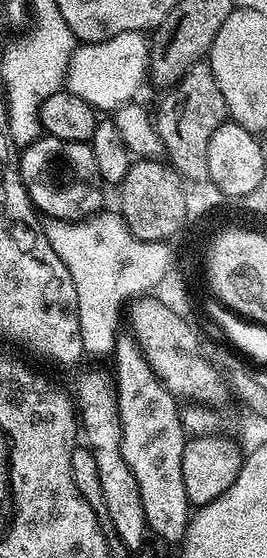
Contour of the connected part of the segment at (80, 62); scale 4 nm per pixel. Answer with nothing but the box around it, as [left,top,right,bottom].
[65,31,151,113]

